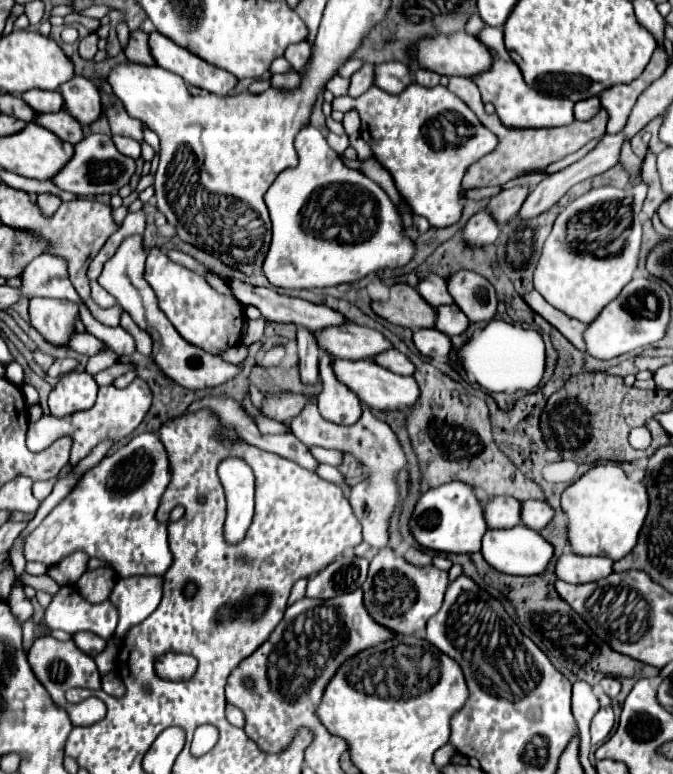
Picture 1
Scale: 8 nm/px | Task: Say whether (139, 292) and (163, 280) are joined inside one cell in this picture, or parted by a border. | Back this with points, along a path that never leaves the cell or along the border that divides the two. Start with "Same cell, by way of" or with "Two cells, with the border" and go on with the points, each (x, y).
Two cells, with the border (148, 250), (145, 269), (143, 269), (143, 279), (154, 290), (159, 311), (166, 315), (166, 318), (174, 325), (175, 331), (178, 331), (179, 334)

